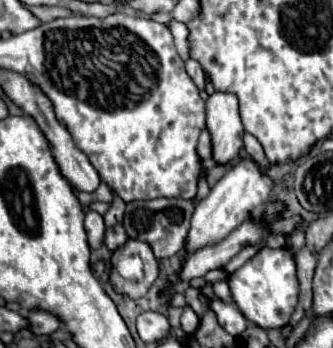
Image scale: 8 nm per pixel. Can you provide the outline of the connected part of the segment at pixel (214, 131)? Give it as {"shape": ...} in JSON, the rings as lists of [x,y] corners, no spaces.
{"shape":[[[214,91],[206,99],[206,129],[212,137],[216,163],[232,161],[242,149],[242,121],[238,113],[238,99],[234,93]]]}

